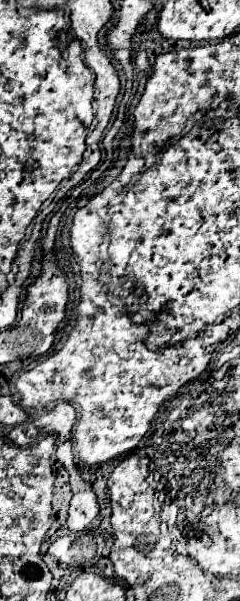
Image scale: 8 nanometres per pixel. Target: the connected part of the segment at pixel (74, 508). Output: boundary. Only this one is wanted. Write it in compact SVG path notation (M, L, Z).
M71 472L71 490L73 490L73 500L69 506L67 526L69 530L79 532L85 530L95 520L95 516L99 514L99 504L95 492L79 476L79 472Z

